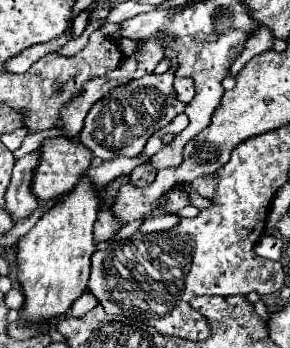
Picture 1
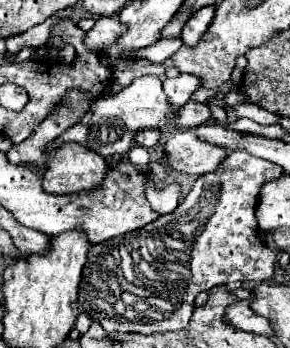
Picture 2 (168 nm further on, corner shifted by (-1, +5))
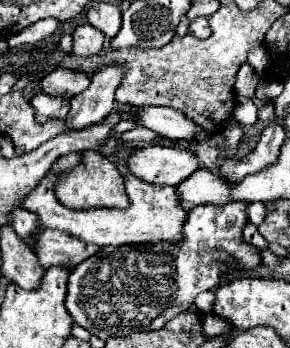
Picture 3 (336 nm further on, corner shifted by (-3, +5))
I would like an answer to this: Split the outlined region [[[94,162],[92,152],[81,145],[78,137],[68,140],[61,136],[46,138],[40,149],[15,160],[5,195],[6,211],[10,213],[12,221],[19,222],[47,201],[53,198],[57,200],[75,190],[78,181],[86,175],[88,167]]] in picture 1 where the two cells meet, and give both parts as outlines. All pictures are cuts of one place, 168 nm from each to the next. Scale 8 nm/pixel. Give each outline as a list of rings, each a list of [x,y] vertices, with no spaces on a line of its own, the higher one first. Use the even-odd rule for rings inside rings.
[[[61,136],[46,138],[41,143],[40,149],[43,150],[43,153],[40,155],[40,163],[36,168],[31,191],[41,204],[53,198],[57,200],[75,190],[78,181],[86,175],[88,167],[95,162],[90,149],[81,145],[78,137],[74,140],[68,140],[68,138]]]
[[[42,149],[15,160],[10,185],[8,185],[5,201],[6,211],[14,223],[28,217],[42,204],[31,191],[36,168],[40,163]]]

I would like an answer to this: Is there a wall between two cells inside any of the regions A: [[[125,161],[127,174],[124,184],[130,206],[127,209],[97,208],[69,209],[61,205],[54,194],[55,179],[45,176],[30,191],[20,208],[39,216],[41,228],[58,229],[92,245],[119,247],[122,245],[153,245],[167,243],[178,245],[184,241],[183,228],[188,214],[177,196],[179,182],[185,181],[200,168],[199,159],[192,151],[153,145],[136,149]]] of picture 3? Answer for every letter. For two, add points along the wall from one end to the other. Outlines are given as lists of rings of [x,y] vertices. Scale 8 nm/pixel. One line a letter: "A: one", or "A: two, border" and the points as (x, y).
A: two, border (127, 174), (134, 174), (148, 183), (166, 184), (175, 188)

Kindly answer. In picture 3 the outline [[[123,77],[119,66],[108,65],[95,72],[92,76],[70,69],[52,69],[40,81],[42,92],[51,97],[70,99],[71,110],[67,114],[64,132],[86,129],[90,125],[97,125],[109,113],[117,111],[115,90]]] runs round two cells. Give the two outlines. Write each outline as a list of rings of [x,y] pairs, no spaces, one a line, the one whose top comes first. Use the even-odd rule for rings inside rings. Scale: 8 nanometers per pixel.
[[[108,65],[90,76],[90,84],[82,93],[70,99],[71,110],[67,114],[64,132],[73,132],[75,130],[86,129],[90,125],[97,125],[107,117],[109,113],[117,111],[117,102],[115,99],[115,90],[123,77],[119,66]]]
[[[52,69],[40,81],[42,92],[51,97],[72,99],[82,93],[90,84],[86,73],[70,69]]]

